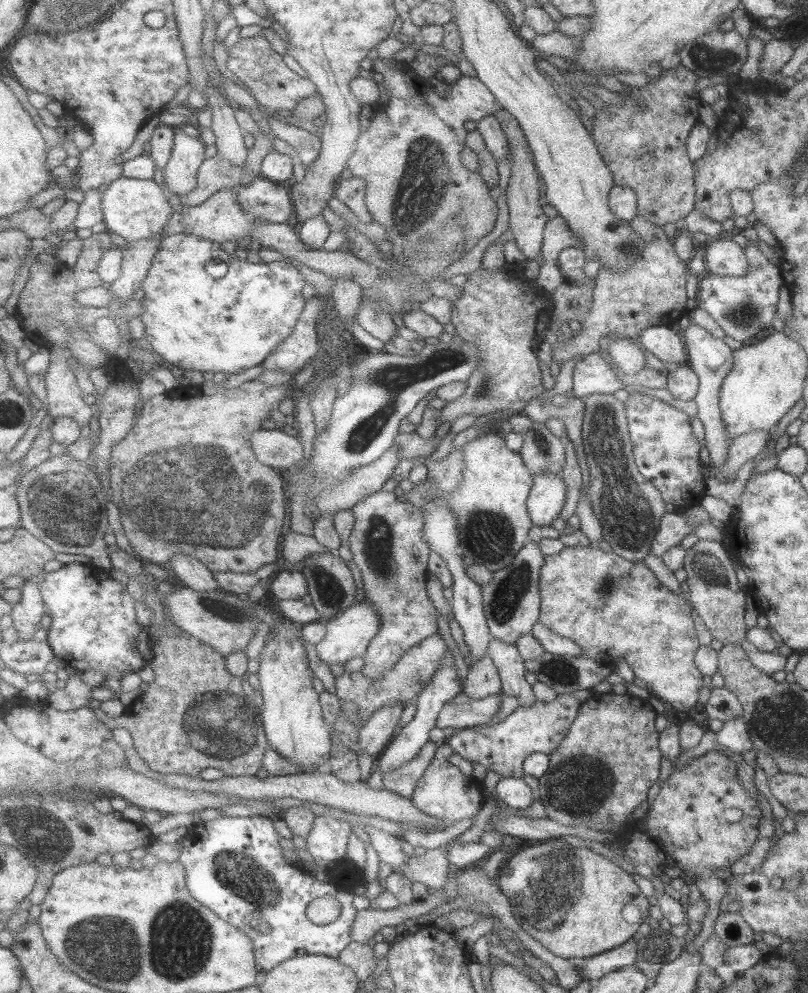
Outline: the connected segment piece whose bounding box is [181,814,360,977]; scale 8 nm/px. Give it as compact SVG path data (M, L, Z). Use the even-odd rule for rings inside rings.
M224 815L213 821L203 822L189 829L185 838L181 863L187 869L188 885L192 895L236 928L249 934L257 947L257 965L262 977L278 969L291 958L306 955L326 955L339 958L354 941L352 929L358 920L358 908L354 908L356 894L330 884L322 875L311 876L298 868L298 864L286 862L280 846L280 832L274 826L274 818L262 815L230 817ZM326 896L342 902L342 916L330 924L316 924L308 915L310 904Z

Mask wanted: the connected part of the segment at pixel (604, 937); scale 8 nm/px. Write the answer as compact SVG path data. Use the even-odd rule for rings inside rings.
M564 838L552 839L539 846L529 846L515 855L503 867L499 885L502 885L503 892L510 896L514 914L518 916L526 931L552 953L571 960L590 958L619 947L630 940L650 916L649 900L636 885L631 874L608 858L588 848L576 848ZM625 906L638 908L638 922L628 922L628 918L624 916Z

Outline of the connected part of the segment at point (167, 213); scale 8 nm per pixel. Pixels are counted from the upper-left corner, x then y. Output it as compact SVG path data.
M122 177L110 184L109 188L102 194L105 208L104 228L123 236L130 243L150 240L165 234L171 226L172 219L175 218L174 206L170 204L170 195L166 186L162 186L153 179Z

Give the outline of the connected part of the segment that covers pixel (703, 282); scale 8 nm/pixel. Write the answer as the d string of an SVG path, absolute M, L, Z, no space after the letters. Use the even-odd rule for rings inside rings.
M749 240L745 252L749 260L746 276L718 276L705 273L698 280L696 302L720 325L728 339L746 343L757 340L772 330L772 320L776 315L779 288L784 285L784 277L779 266L772 264Z

